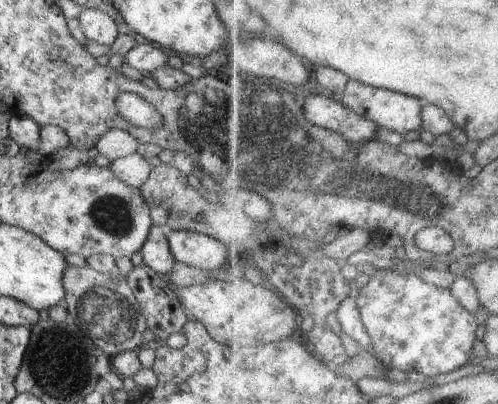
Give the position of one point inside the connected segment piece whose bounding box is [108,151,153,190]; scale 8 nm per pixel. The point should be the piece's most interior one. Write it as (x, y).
(133, 170)

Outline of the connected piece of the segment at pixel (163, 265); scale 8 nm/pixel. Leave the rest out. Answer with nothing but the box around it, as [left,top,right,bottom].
[139,224,176,276]

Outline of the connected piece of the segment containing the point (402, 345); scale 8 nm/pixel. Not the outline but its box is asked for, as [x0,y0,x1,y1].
[358,269,480,376]

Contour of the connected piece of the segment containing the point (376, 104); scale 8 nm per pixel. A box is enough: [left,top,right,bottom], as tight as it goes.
[343,79,424,135]

